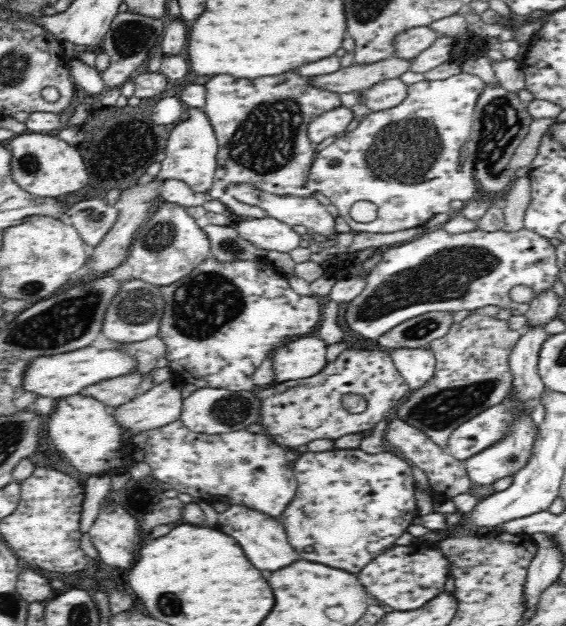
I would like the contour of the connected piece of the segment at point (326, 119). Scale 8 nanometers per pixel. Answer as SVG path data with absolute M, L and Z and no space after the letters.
M339 106L339 109L319 115L308 125L309 140L318 145L328 137L340 137L347 133L356 121L348 107Z

